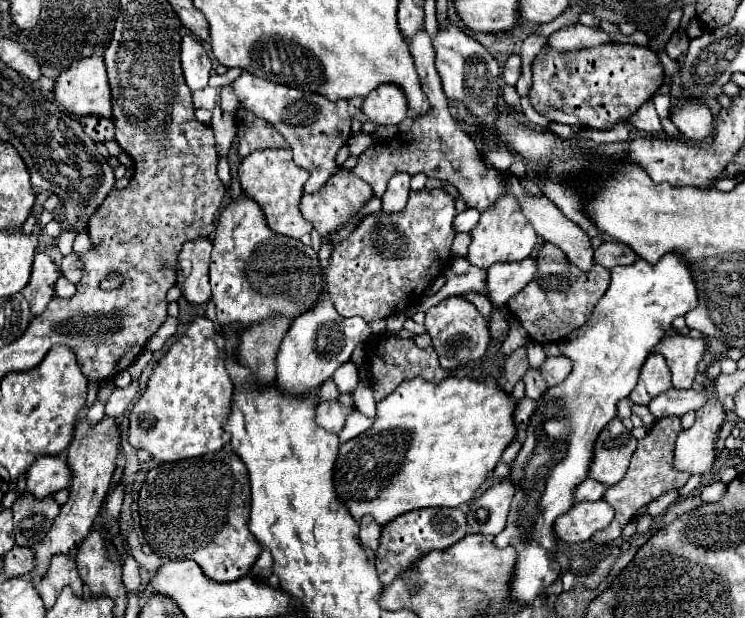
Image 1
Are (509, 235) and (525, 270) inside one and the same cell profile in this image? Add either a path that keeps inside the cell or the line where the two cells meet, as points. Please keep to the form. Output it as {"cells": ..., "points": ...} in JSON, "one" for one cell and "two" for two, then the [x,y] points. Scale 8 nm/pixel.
{"cells":"two","points":[[486,270],[496,263],[517,263],[521,260],[524,260],[525,258],[534,256]]}

